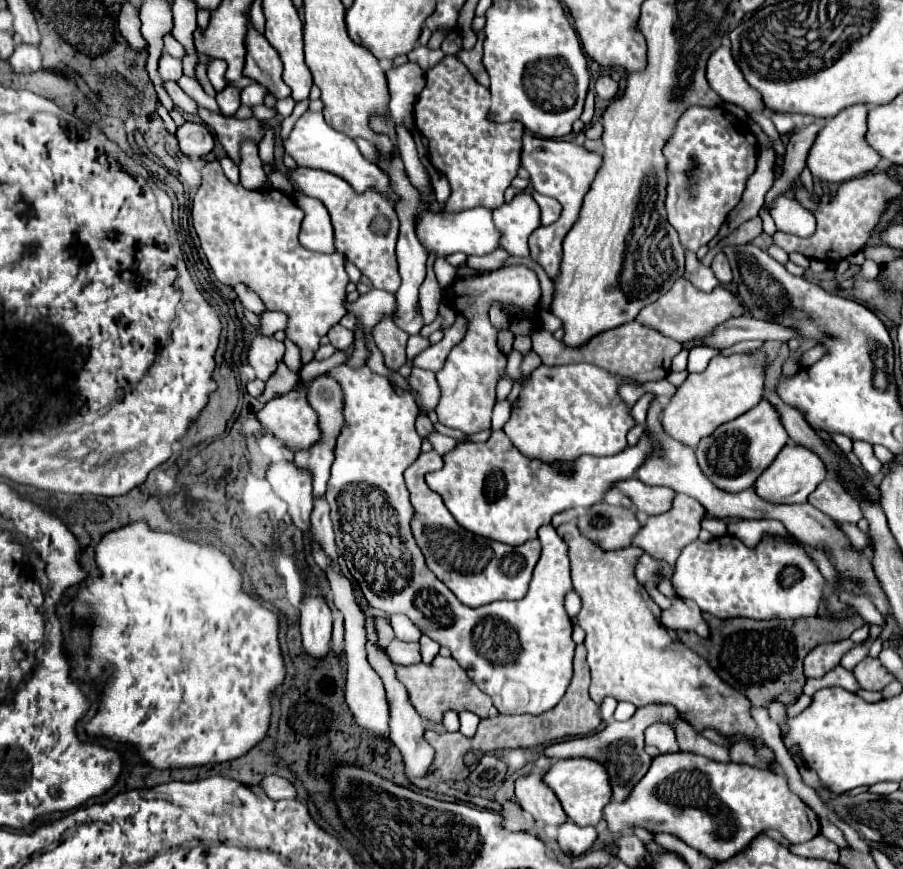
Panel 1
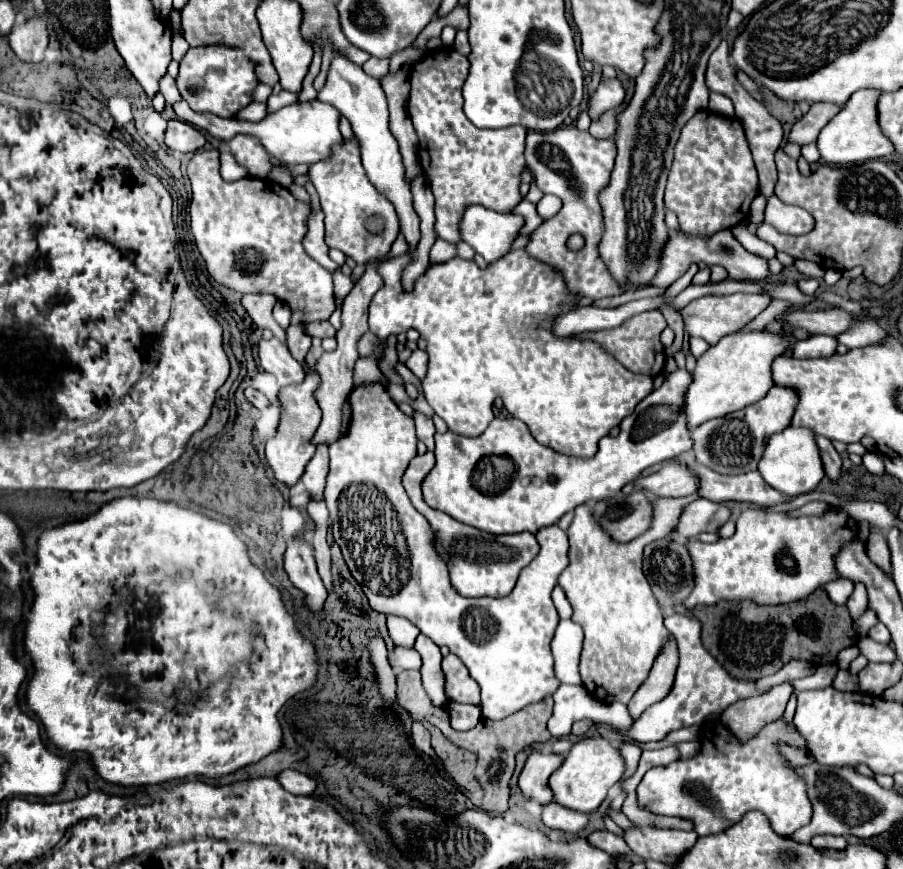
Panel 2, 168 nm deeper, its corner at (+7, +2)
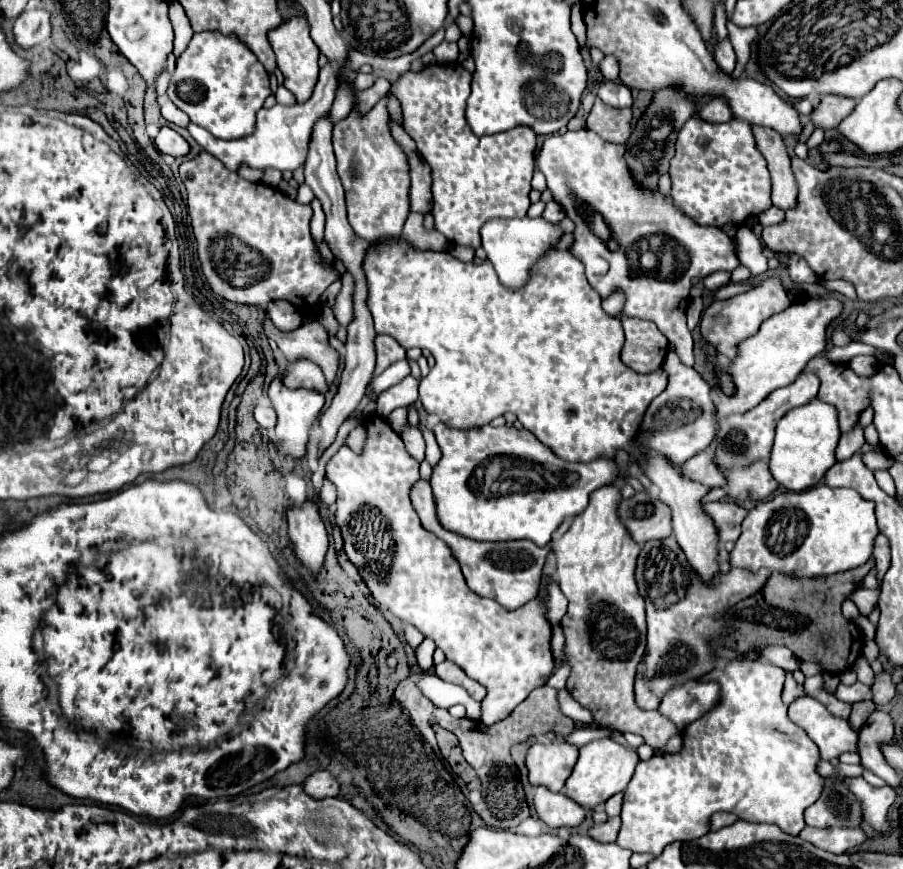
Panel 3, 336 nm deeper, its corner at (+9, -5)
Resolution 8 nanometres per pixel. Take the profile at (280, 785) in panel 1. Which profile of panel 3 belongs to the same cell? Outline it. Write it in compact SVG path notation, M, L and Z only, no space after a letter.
M316 771L304 781L304 789L308 795L314 795L314 799L322 797L336 797L340 795L340 783L330 771Z

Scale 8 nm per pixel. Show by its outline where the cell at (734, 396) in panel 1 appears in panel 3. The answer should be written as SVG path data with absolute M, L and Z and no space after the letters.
M806 299L802 303L790 305L786 311L772 315L760 327L760 331L738 345L738 357L726 369L736 385L732 397L724 395L720 389L714 389L714 401L718 417L732 413L746 413L764 401L772 391L786 387L796 381L806 363L820 355L826 349L826 327L842 315L844 305L838 299Z

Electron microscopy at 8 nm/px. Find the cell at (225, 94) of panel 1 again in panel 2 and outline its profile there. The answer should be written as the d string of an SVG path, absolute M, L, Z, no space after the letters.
M226 46L190 48L180 62L180 74L176 82L182 98L194 110L212 112L222 118L232 118L240 108L252 102L252 90L258 84L258 78L252 72L252 62L240 50L236 52L234 48Z

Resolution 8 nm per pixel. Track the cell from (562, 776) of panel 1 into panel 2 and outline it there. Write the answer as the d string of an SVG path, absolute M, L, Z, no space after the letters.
M584 738L572 746L562 766L550 776L550 788L554 792L554 800L564 804L564 808L574 808L576 812L594 812L606 798L606 792L612 784L616 784L626 766L622 756L614 746L610 746L604 738Z

